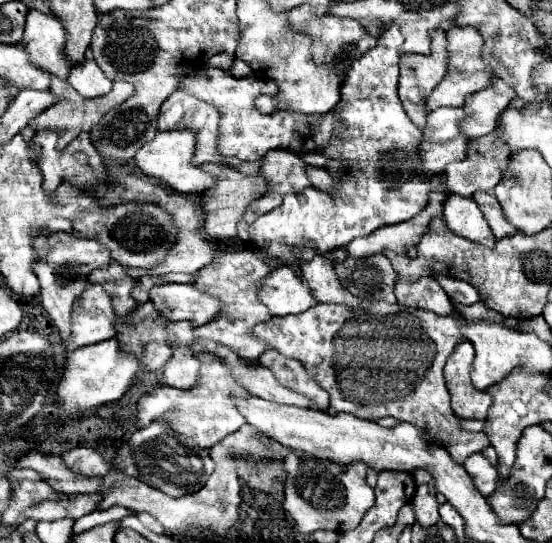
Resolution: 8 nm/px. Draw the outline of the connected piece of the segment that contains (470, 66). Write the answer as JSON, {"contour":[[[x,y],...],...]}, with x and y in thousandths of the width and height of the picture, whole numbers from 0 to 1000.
{"contour":[[[821,48],[817,55],[810,55],[810,85],[813,85],[813,118],[810,118],[810,136],[803,144],[803,151],[781,169],[777,184],[770,188],[770,199],[788,203],[799,195],[817,195],[817,199],[832,199],[839,195],[842,180],[857,169],[868,169],[875,162],[886,158],[886,147],[893,140],[889,125],[875,118],[871,110],[871,88],[875,88],[875,74],[868,66],[868,59],[853,48],[832,52]]]}

